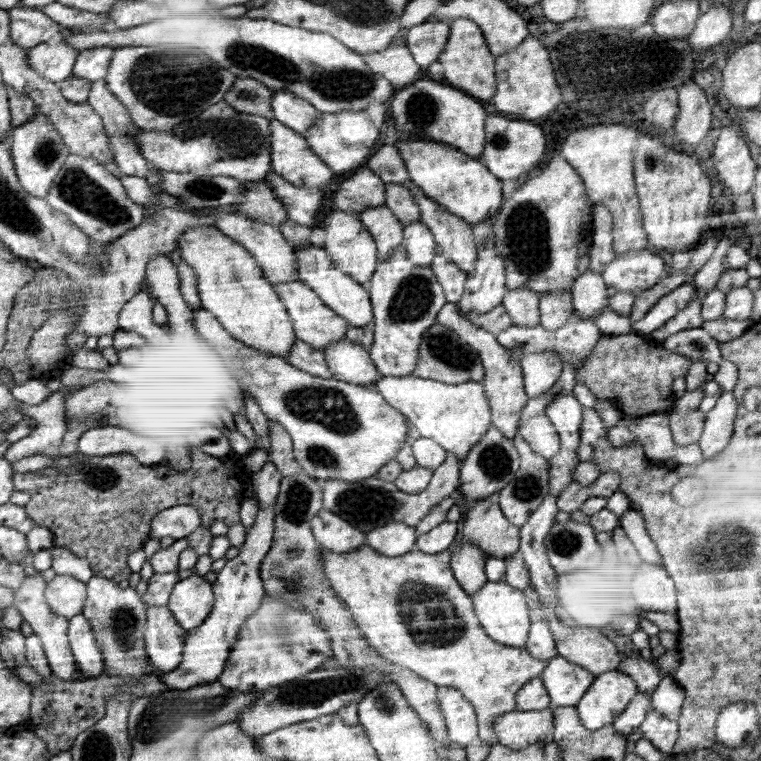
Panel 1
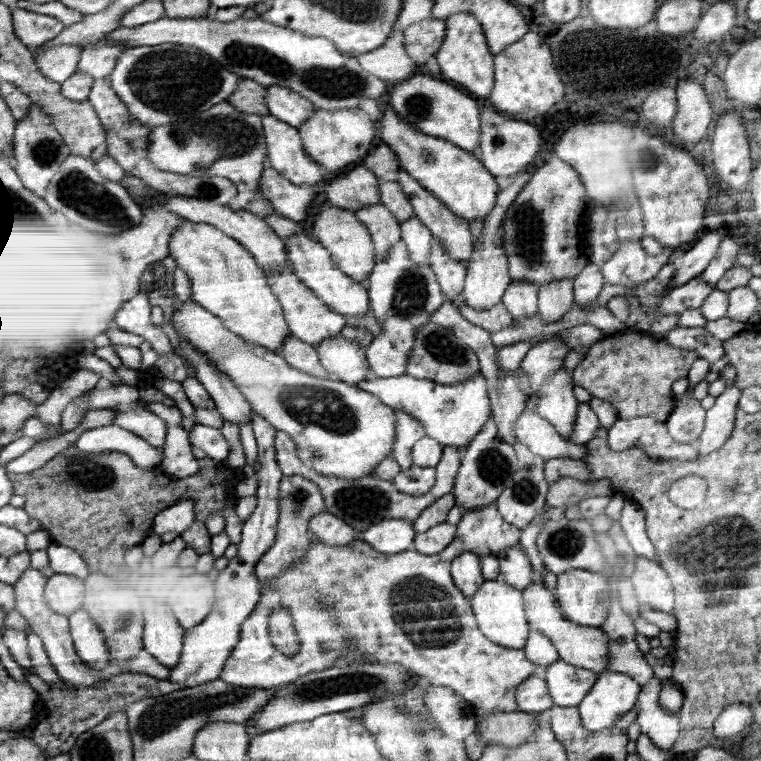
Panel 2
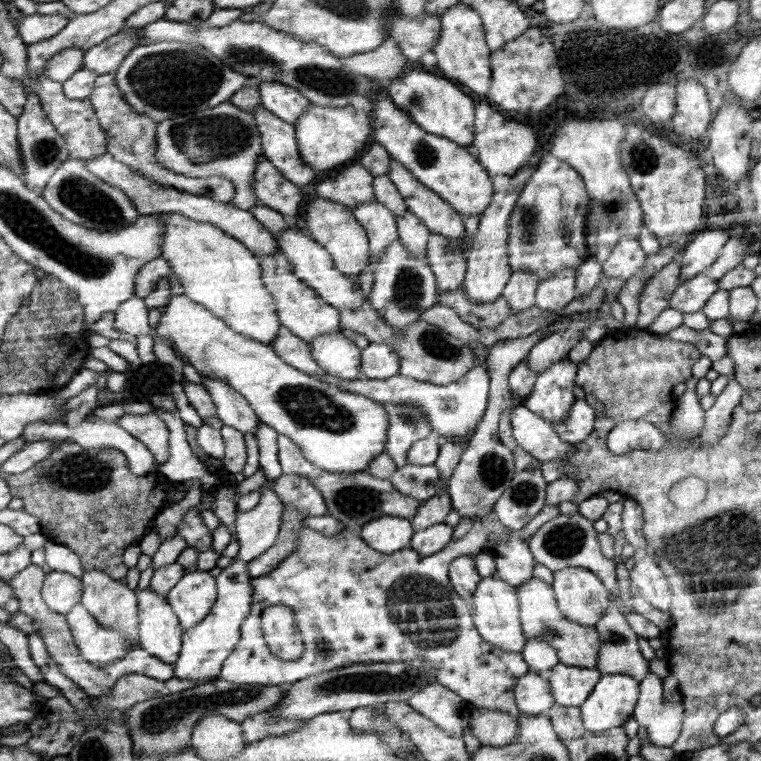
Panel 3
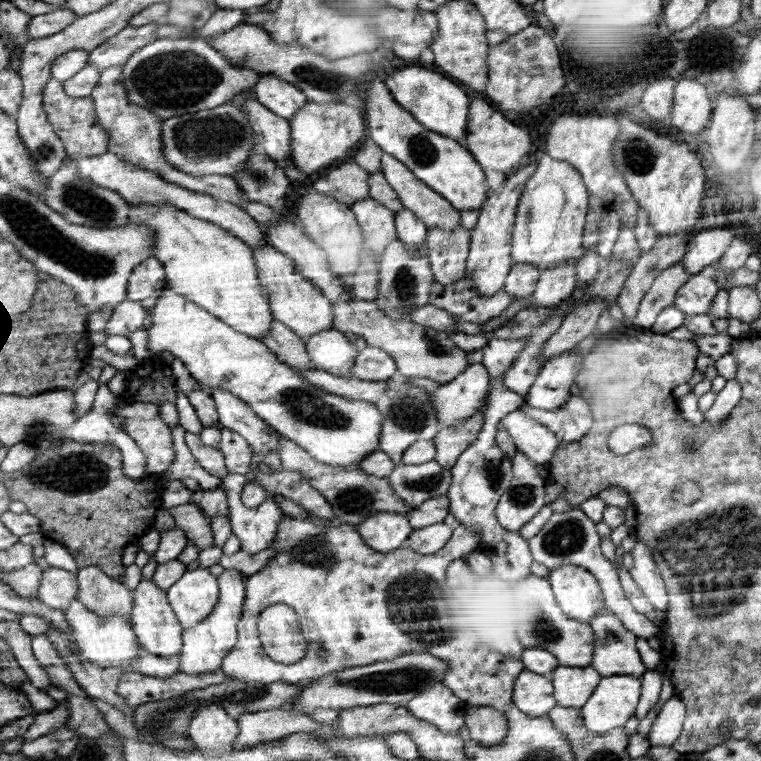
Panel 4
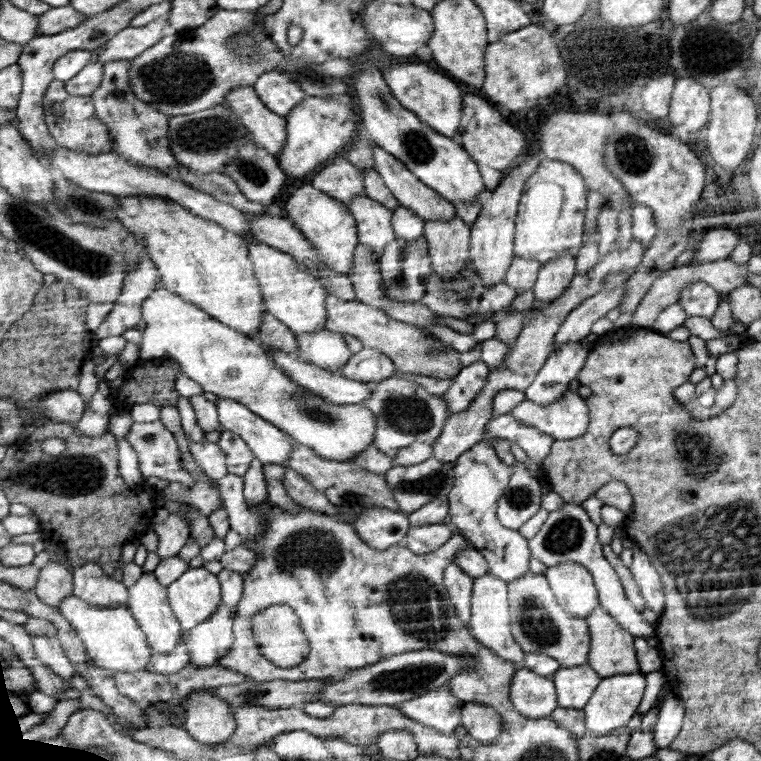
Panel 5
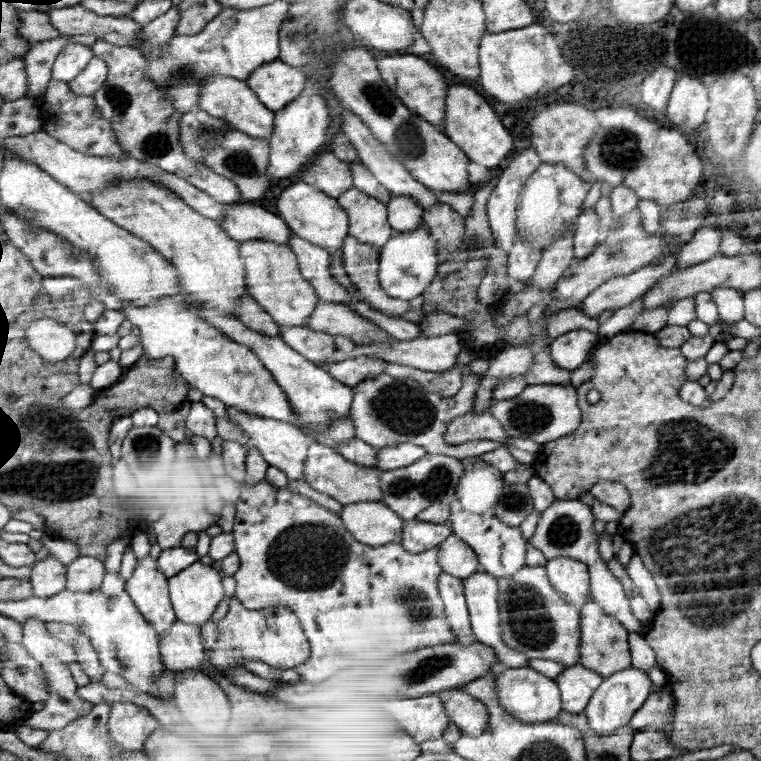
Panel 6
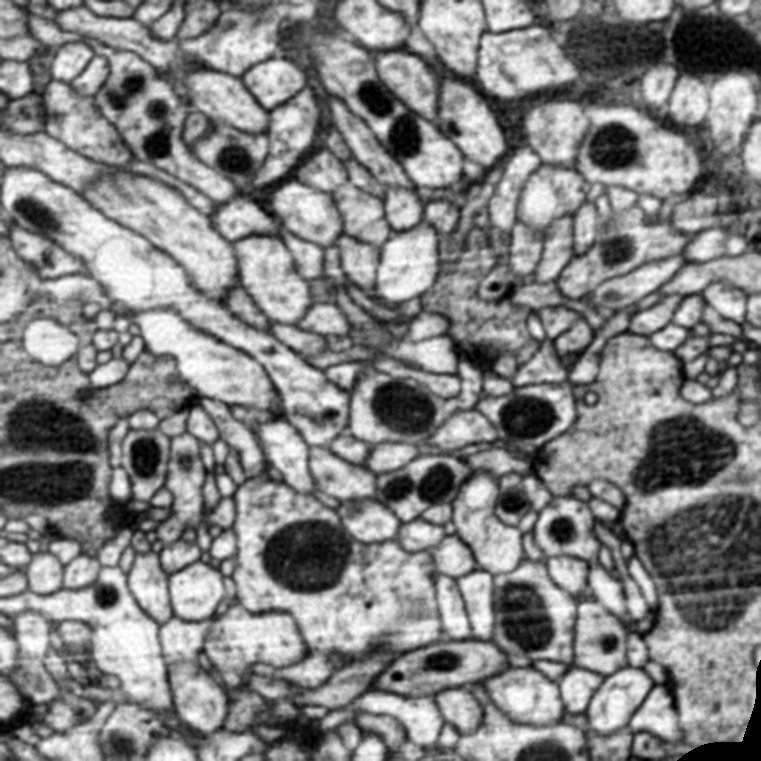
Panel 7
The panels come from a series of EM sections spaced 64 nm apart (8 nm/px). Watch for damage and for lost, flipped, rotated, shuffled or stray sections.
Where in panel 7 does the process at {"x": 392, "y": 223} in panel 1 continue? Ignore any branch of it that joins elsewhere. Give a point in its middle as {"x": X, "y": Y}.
{"x": 364, "y": 219}

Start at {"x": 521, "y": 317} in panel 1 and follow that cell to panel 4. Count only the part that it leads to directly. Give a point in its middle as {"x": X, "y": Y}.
{"x": 520, "y": 285}

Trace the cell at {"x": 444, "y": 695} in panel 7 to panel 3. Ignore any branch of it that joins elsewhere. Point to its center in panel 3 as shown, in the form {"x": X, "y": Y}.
{"x": 493, "y": 728}

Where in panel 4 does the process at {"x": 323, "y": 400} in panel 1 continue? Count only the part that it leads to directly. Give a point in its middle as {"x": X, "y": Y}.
{"x": 337, "y": 431}

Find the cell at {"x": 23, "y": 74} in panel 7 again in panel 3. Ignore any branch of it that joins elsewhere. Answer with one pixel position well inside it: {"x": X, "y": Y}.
{"x": 12, "y": 94}

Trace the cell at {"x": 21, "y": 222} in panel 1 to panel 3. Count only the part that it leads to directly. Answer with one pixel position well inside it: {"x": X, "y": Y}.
{"x": 102, "y": 267}

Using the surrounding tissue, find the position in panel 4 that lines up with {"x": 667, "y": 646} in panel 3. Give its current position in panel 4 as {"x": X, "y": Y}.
{"x": 667, "y": 646}

